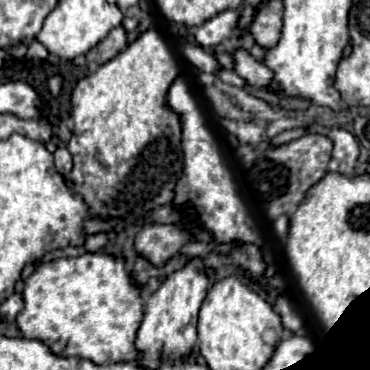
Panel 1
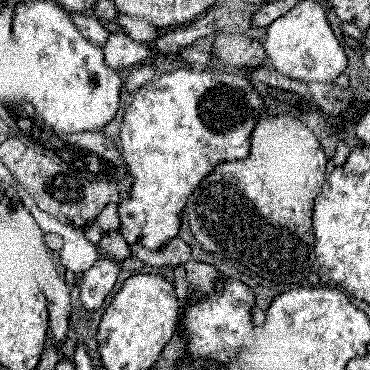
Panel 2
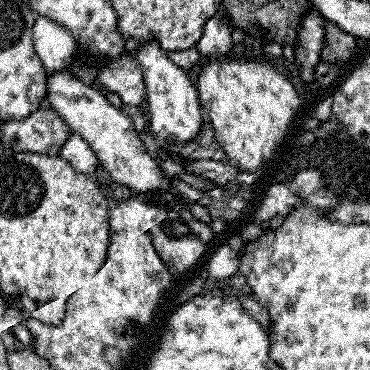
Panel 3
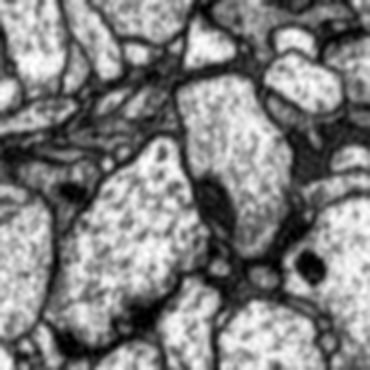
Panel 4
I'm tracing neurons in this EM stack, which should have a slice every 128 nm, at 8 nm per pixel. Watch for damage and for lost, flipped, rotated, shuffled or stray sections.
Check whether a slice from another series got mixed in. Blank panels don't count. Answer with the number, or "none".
none

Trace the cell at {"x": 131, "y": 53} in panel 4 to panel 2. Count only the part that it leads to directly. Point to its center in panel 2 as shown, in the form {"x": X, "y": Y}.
{"x": 104, "y": 8}

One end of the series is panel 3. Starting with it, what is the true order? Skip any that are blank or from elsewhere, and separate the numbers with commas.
3, 4, 1, 2

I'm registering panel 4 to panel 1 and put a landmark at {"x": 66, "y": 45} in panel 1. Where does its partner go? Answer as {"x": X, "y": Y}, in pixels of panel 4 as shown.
{"x": 316, "y": 102}

